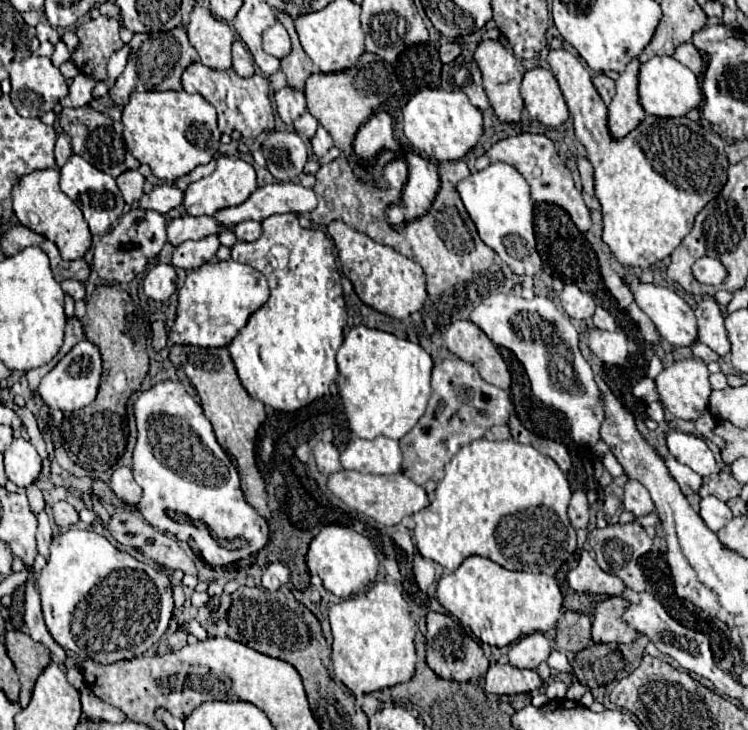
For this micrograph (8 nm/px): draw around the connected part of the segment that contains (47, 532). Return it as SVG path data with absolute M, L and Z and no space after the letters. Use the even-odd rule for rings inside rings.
M41 510L37 514L37 520L39 520L39 528L37 528L37 552L47 558L49 556L49 544L51 544L51 526L49 526L47 512Z

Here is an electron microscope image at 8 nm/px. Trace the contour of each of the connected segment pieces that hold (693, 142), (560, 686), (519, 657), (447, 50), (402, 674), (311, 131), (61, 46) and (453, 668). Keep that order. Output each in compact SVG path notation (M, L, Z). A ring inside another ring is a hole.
M551 50L547 62L567 100L573 116L575 136L585 146L587 158L595 170L595 196L603 206L603 242L611 248L621 264L631 268L651 268L653 264L665 260L681 244L681 240L689 234L697 212L725 186L729 162L723 150L723 138L689 118L647 116L625 138L615 140L607 126L607 106L595 90L591 74L581 60L567 50Z
M549 682L547 684L547 690L545 690L547 698L551 698L551 700L565 698L565 692L567 692L567 686L563 682Z
M535 632L519 638L509 650L509 664L515 668L531 668L535 670L541 662L545 662L551 654L551 642L545 634Z
M447 42L447 44L443 44L441 48L439 48L439 58L441 58L441 62L443 64L449 64L449 62L453 62L457 56L459 56L459 44L455 44L455 42Z
M377 582L373 588L359 596L351 596L329 608L329 622L333 636L332 656L335 676L355 694L369 694L375 690L391 688L399 682L409 682L415 674L416 650L414 637L417 628L409 614L409 606L395 584Z
M305 112L297 122L295 122L295 130L298 133L305 135L307 138L312 139L315 135L319 123L309 112Z
M59 40L57 46L55 46L55 52L53 52L53 56L51 56L51 62L53 62L55 66L61 66L61 64L67 62L69 58L71 58L71 52L69 52L67 44L65 44L63 40Z
M429 612L425 638L427 638L427 664L437 676L441 676L445 680L455 680L455 682L471 682L471 680L481 678L487 672L489 662L483 654L481 646L451 616L439 614L439 612Z

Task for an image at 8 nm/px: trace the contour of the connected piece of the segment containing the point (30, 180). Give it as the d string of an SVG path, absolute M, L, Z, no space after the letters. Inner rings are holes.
M57 168L35 170L31 174L21 176L15 186L13 186L13 210L17 220L29 230L55 242L63 260L83 258L91 246L91 232L87 228L87 222L79 206L67 194L61 192L59 170ZM15 186L17 186L17 192L15 192Z

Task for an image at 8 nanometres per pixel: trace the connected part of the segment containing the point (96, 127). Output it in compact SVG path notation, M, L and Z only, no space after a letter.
M91 106L63 108L63 112L59 116L59 124L63 126L65 134L71 136L73 152L79 154L81 158L85 158L89 164L97 166L99 170L107 172L109 176L117 178L125 170L131 170L131 168L137 168L139 166L137 158L133 158L133 154L125 146L125 140L123 140L123 134L121 134L123 132L121 122L115 122L115 120L107 118L105 114L93 110Z

